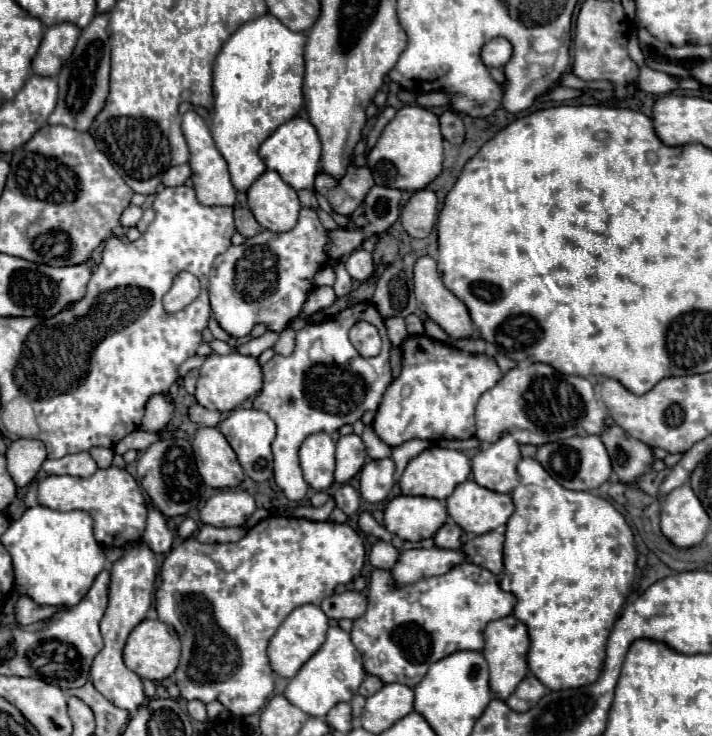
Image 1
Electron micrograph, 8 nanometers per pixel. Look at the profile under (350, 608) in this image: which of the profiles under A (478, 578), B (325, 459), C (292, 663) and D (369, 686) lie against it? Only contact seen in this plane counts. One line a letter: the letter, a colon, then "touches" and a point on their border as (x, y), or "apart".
A: touches (366, 607)
B: apart
C: touches (323, 612)
D: apart

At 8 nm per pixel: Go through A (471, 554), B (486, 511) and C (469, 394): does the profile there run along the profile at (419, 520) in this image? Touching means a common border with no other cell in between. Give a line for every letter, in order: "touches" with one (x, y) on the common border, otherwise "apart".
A: apart
B: touches (446, 509)
C: apart

